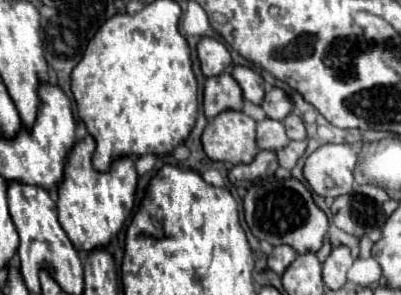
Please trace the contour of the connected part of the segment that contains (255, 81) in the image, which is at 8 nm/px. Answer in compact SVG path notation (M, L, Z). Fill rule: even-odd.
M235 67L231 75L241 85L243 97L247 101L251 101L255 105L259 105L263 101L263 97L265 97L265 91L263 91L263 85L261 85L263 79L253 69L249 69L249 67Z

